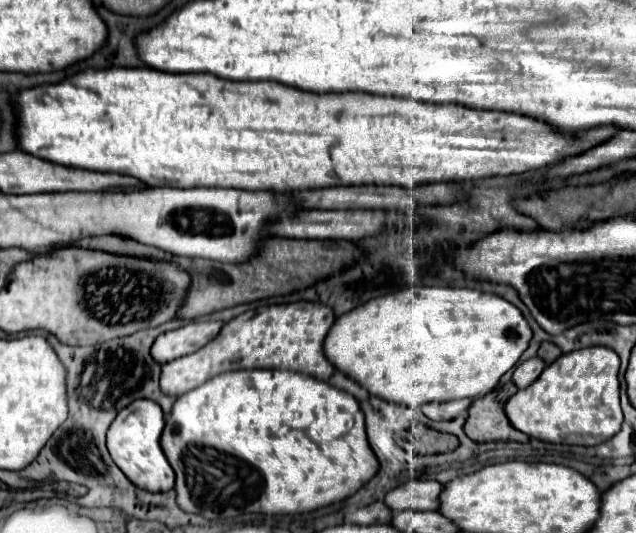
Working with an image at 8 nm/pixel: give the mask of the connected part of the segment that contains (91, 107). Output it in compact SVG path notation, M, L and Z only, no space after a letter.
M148 67L138 69L86 69L74 77L68 77L56 85L40 85L34 89L20 91L16 97L20 127L18 127L18 143L20 149L48 159L52 163L60 163L66 167L80 167L90 171L112 171L122 175L132 175L144 181L148 187L234 187L244 191L308 191L308 189L324 189L324 187L340 187L340 185L398 185L398 187L416 187L422 183L440 183L440 181L474 181L484 177L496 175L520 175L534 169L542 169L554 163L560 163L566 157L576 157L586 153L588 149L606 143L608 137L612 139L620 127L616 125L602 125L596 129L580 131L580 133L564 133L550 123L540 119L532 119L520 113L508 111L478 111L468 109L464 105L434 105L434 103L420 103L414 99L404 97L382 97L382 95L368 95L368 93L308 93L288 85L280 85L276 81L228 81L214 77L212 73L188 73L188 75L174 75L166 71L156 71Z

